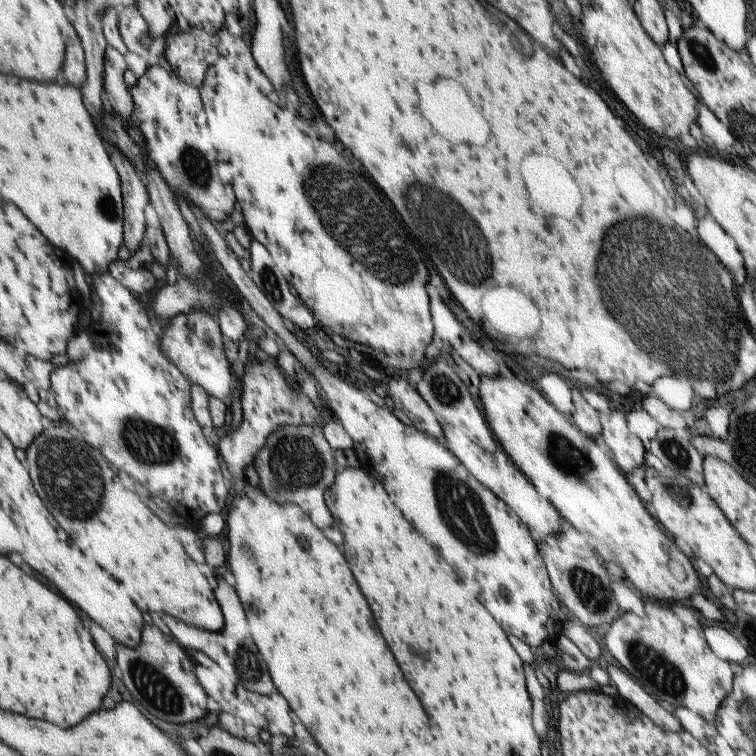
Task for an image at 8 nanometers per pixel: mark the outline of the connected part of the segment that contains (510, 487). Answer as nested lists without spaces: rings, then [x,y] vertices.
[[[440,422],[440,426],[443,430],[443,440],[448,445],[448,448],[452,451],[452,454],[456,455],[456,458],[459,458],[463,465],[467,467],[469,471],[471,471],[472,476],[478,480],[478,482],[483,483],[485,487],[490,489],[495,495],[499,495],[501,499],[519,517],[528,523],[529,528],[534,526],[536,530],[540,530],[540,532],[544,532],[544,534],[548,534],[548,536],[555,536],[558,533],[558,524],[560,524],[560,518],[558,518],[558,514],[556,514],[556,510],[548,504],[548,502],[544,502],[544,500],[540,500],[538,496],[536,496],[536,490],[534,490],[534,486],[526,480],[526,475],[520,470],[516,470],[514,466],[512,466],[512,462],[510,462],[510,457],[506,456],[502,449],[495,451],[488,451],[486,448],[483,448],[478,441],[476,441],[469,434],[466,434],[464,430],[460,428],[456,428],[452,426],[452,424]]]

